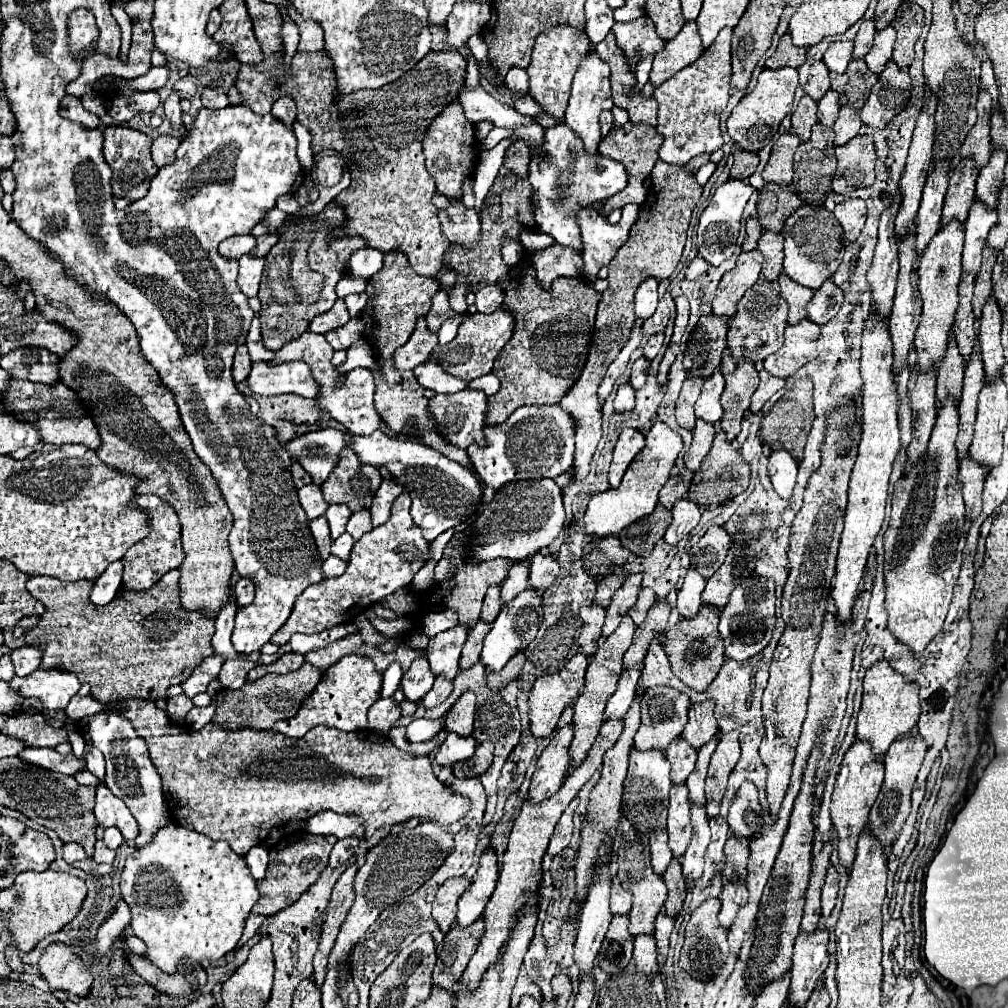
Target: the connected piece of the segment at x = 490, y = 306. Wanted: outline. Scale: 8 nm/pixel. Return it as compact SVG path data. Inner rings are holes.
M493 283L493 285L483 287L475 297L477 297L477 301L475 301L477 311L481 311L481 313L493 313L493 311L497 311L501 307L505 293L503 293L503 289L499 289L497 283Z

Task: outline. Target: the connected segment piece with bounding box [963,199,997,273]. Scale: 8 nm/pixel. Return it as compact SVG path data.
M979 199L973 201L965 219L965 247L963 247L963 271L979 271L981 251L989 229L997 221L997 211L983 205Z

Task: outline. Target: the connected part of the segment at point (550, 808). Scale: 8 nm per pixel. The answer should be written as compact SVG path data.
M615 719L615 721L605 721L603 729L599 731L599 741L595 741L595 745L591 747L591 753L587 755L587 761L583 761L583 765L579 769L575 769L575 773L571 777L565 779L563 787L555 793L553 799L543 801L543 805L531 805L527 799L523 803L521 815L515 819L513 823L513 831L509 837L509 847L503 855L503 865L501 865L501 875L499 875L499 883L497 889L493 893L493 897L489 899L485 911L483 911L483 919L485 919L485 935L475 951L475 955L471 957L469 967L465 969L461 981L457 983L457 989L475 989L475 985L479 985L481 975L487 971L487 967L497 961L499 953L501 953L501 945L505 945L511 937L511 925L515 925L515 917L519 917L519 909L523 909L523 897L527 893L527 889L535 889L535 885L539 885L539 875L541 875L541 859L547 851L551 833L561 817L561 813L567 809L567 805L573 801L573 797L579 793L579 789L585 785L585 781L591 779L591 775L603 765L603 755L609 747L613 747L613 743L619 739L623 731L623 719Z

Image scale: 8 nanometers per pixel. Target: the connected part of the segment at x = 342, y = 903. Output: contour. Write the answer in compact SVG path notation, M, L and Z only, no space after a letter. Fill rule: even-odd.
M353 863L345 869L345 873L339 877L339 881L333 887L331 899L329 899L329 907L327 907L327 915L325 915L325 923L323 923L323 931L321 931L321 939L319 939L319 949L315 953L313 965L315 965L315 973L313 973L313 981L321 987L325 981L325 973L327 973L327 963L329 963L329 953L333 949L333 943L337 939L337 933L355 901L355 891L353 891L353 883L355 883L355 875L359 871L359 865Z

